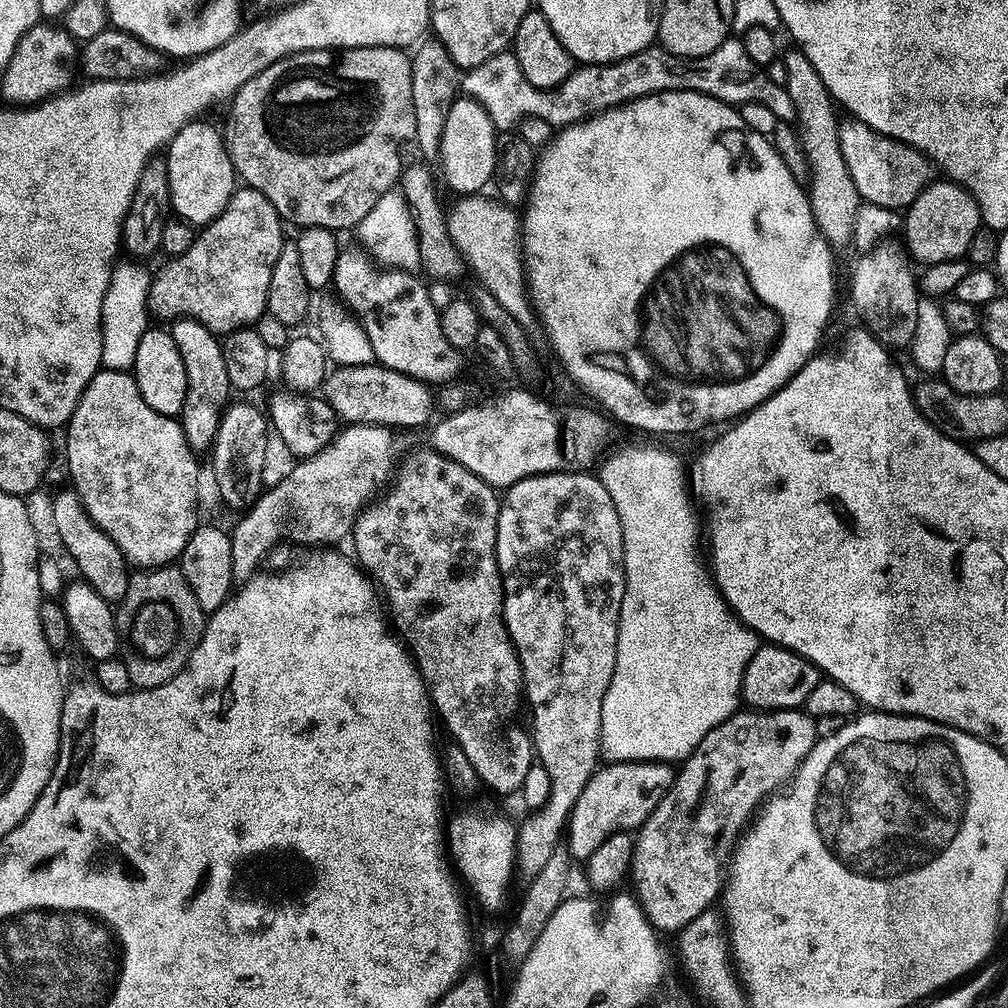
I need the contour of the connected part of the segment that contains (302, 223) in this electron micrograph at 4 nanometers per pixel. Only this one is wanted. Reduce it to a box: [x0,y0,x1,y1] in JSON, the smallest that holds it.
[222,48,416,228]

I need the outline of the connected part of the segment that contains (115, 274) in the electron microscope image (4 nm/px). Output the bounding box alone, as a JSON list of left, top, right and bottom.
[102,263,153,372]

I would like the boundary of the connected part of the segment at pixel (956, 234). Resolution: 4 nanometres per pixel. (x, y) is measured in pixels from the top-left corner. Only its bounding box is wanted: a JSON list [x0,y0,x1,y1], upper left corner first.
[902,178,982,266]

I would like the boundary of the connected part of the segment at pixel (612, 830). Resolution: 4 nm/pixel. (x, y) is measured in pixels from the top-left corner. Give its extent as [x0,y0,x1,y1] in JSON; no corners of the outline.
[566,760,674,862]

